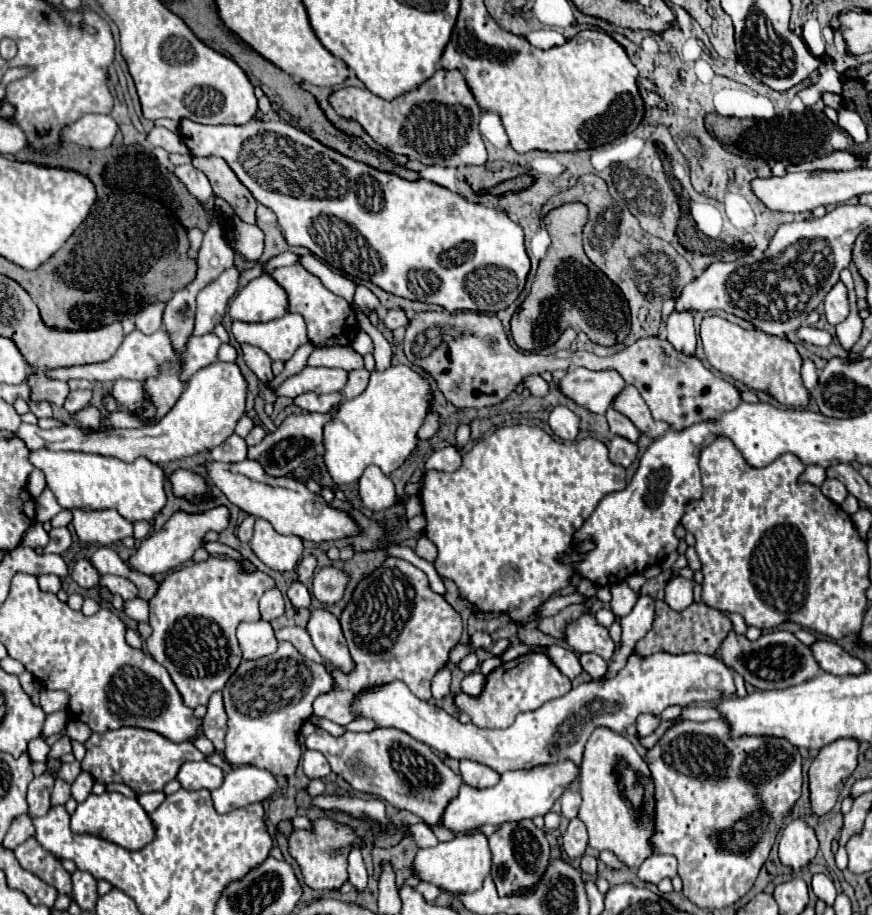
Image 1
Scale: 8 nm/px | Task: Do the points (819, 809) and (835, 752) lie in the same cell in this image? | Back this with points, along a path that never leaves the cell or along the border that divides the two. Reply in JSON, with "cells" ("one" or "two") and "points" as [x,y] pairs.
{"cells":"one","points":[[828,781]]}

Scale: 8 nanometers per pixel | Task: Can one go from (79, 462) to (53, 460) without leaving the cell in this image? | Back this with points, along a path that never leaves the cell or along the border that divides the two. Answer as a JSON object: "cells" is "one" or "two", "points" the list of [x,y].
{"cells":"one","points":[[71,458]]}

